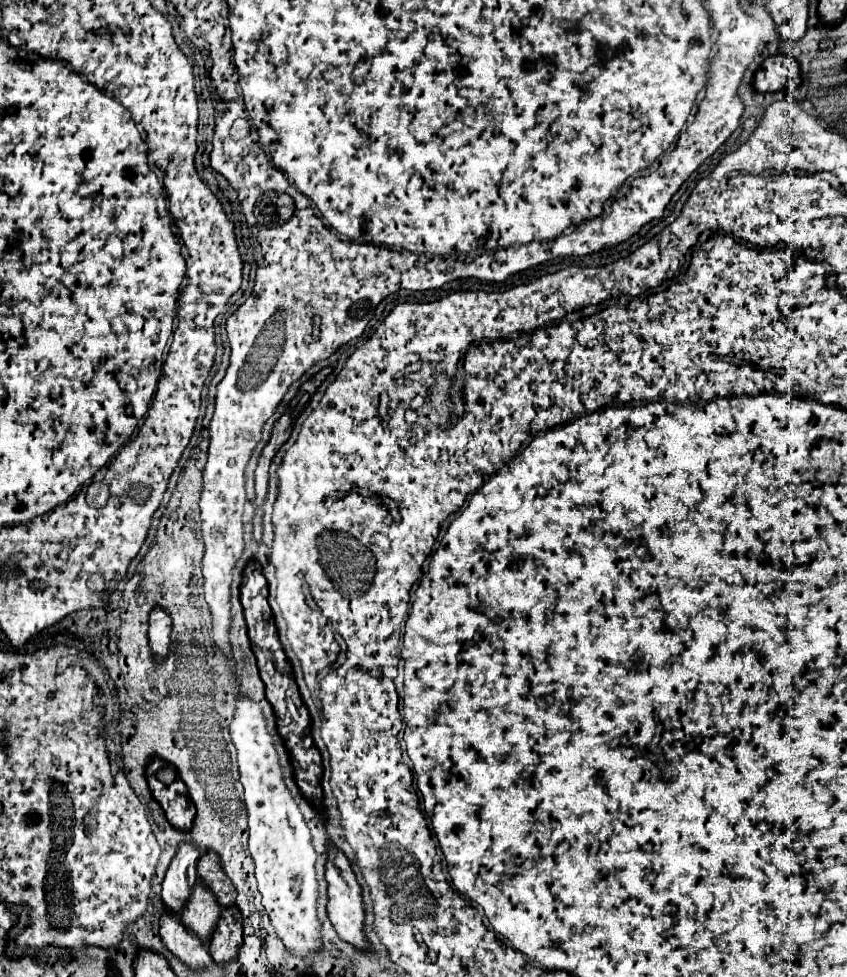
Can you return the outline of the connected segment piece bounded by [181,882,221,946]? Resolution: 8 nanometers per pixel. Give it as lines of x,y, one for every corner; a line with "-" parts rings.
197,882
195,892
191,894
191,900
187,902
187,908
183,908
183,916
181,916
183,926
189,932
195,932
195,936
205,946
209,946
209,940
211,940
215,924
219,922
219,916
221,916
221,910
215,896
211,894
209,888

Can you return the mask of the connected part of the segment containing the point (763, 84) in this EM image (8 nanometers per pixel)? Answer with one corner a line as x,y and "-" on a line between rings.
787,54
769,56
757,68
757,72
753,76
753,90
757,90
757,92
777,92
797,74
799,74
799,64
791,56
787,56

